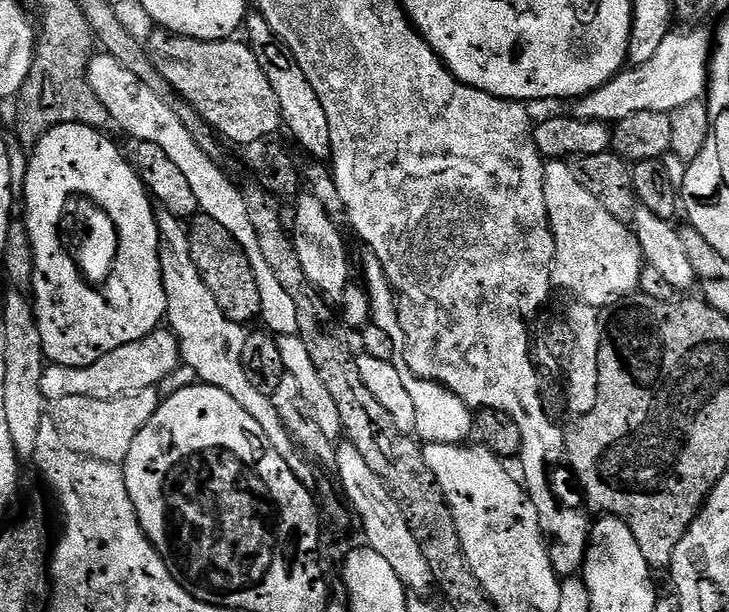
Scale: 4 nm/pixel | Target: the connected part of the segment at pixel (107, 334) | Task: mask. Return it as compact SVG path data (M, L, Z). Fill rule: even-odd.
M63 124L50 130L31 149L28 157L28 169L24 179L23 219L28 225L30 242L34 250L34 278L30 299L32 309L36 312L38 334L42 334L45 361L58 366L90 366L98 362L110 350L118 350L118 346L126 346L130 342L138 342L138 338L146 338L146 334L157 331L165 323L168 307L166 306L166 290L162 286L162 270L160 269L160 231L156 225L157 209L148 195L140 175L132 167L129 157L120 153L120 148L99 128L91 128L85 124Z

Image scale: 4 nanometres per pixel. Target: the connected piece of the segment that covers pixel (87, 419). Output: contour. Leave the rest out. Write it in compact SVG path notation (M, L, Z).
M147 388L138 394L119 396L113 400L99 400L98 398L62 398L51 405L50 415L54 426L58 426L58 434L62 434L62 442L70 446L70 450L78 450L78 454L101 460L107 464L123 465L126 454L130 454L130 446L134 446L134 438L150 422L162 396L156 388Z

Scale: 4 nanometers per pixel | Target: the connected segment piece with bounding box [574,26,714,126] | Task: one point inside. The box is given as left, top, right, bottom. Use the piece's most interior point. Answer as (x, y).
(678, 73)

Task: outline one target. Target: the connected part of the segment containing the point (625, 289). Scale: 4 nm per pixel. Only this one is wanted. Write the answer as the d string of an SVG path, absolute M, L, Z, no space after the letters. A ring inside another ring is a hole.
M550 160L544 165L544 193L546 194L546 210L548 221L552 227L552 237L556 243L556 253L552 263L552 287L569 292L579 303L590 304L600 310L613 302L635 293L639 289L640 272L645 267L644 255L638 246L635 232L625 221L614 218L602 202L578 178L574 178L571 163L562 160Z

